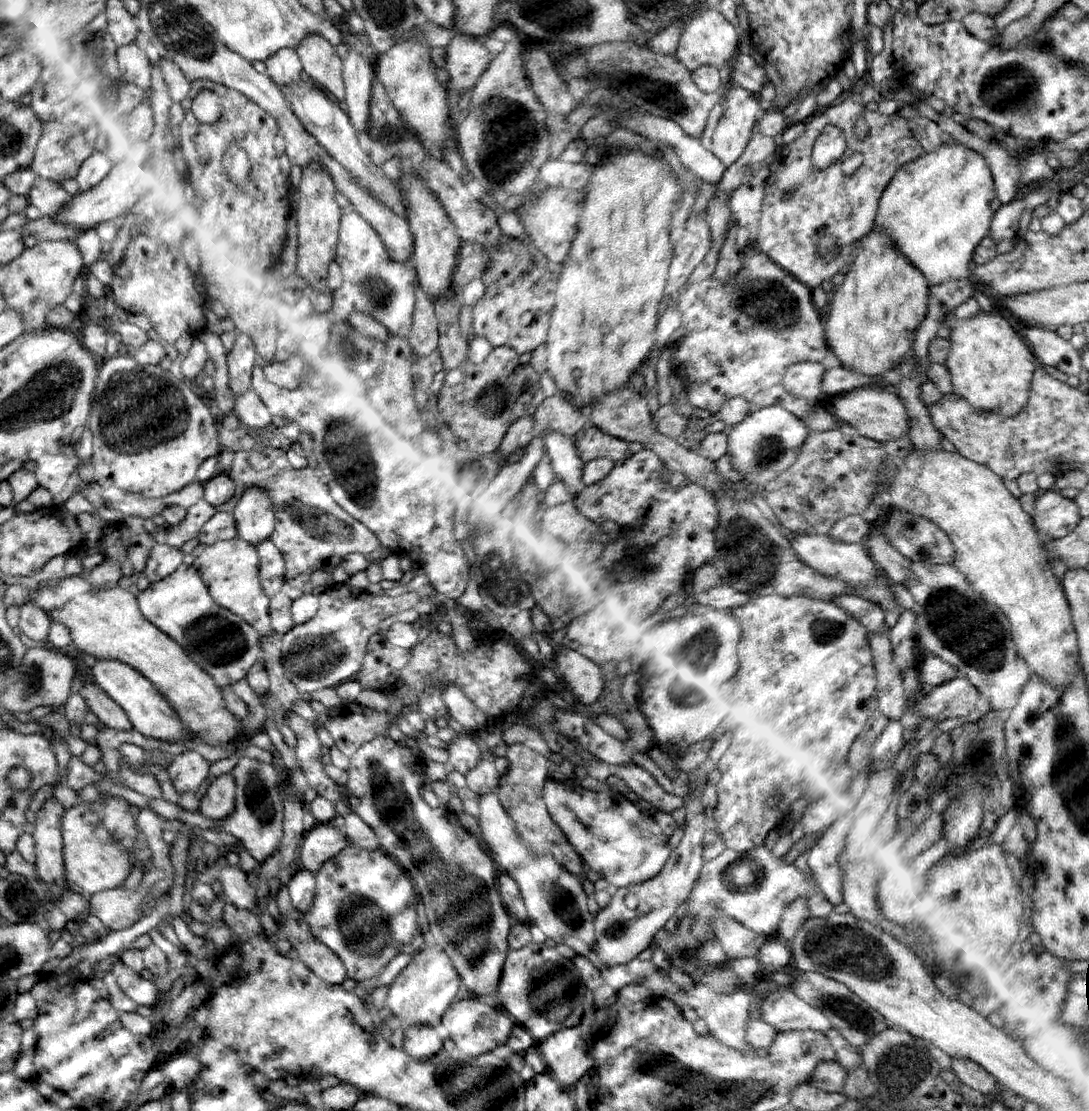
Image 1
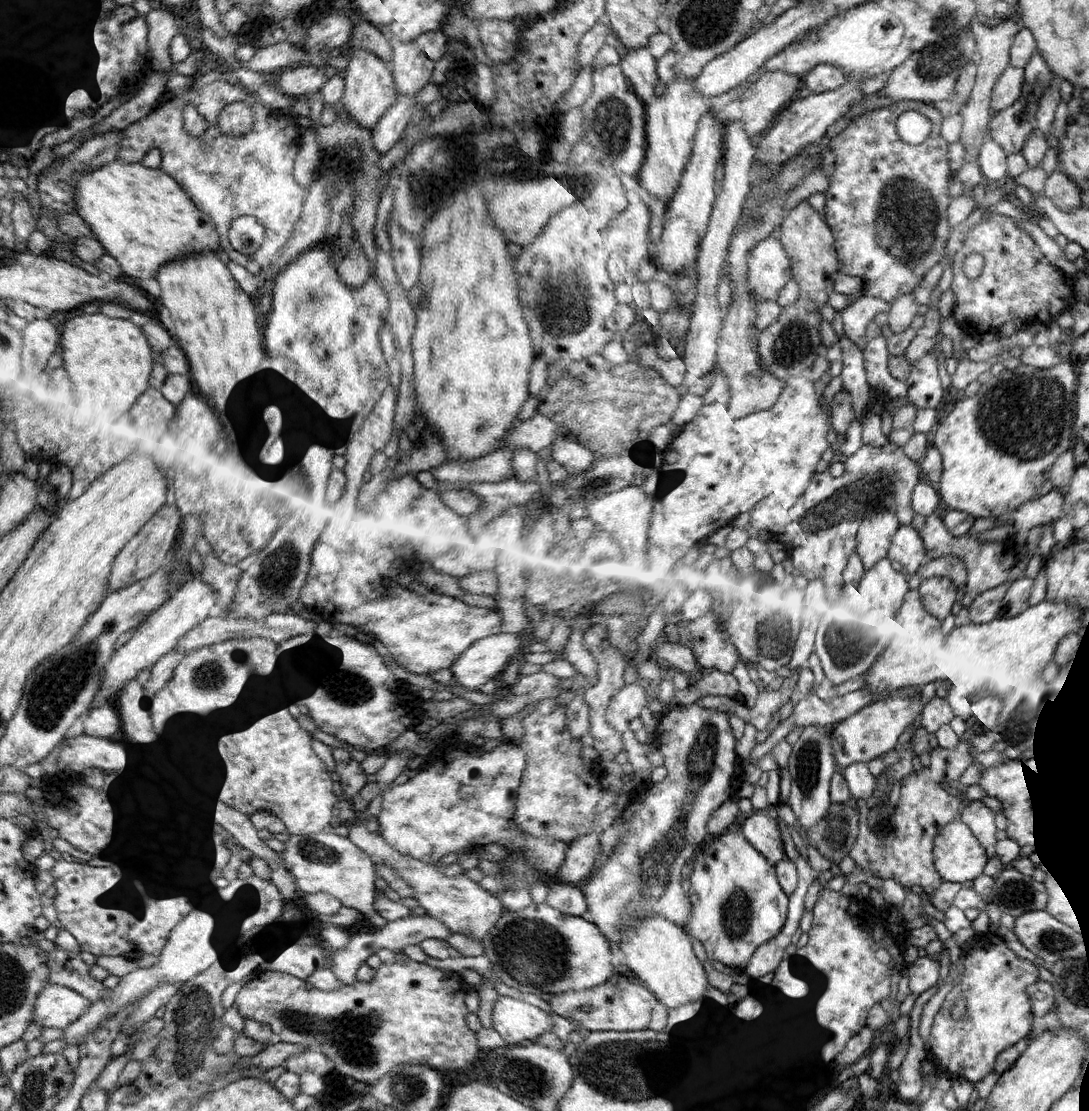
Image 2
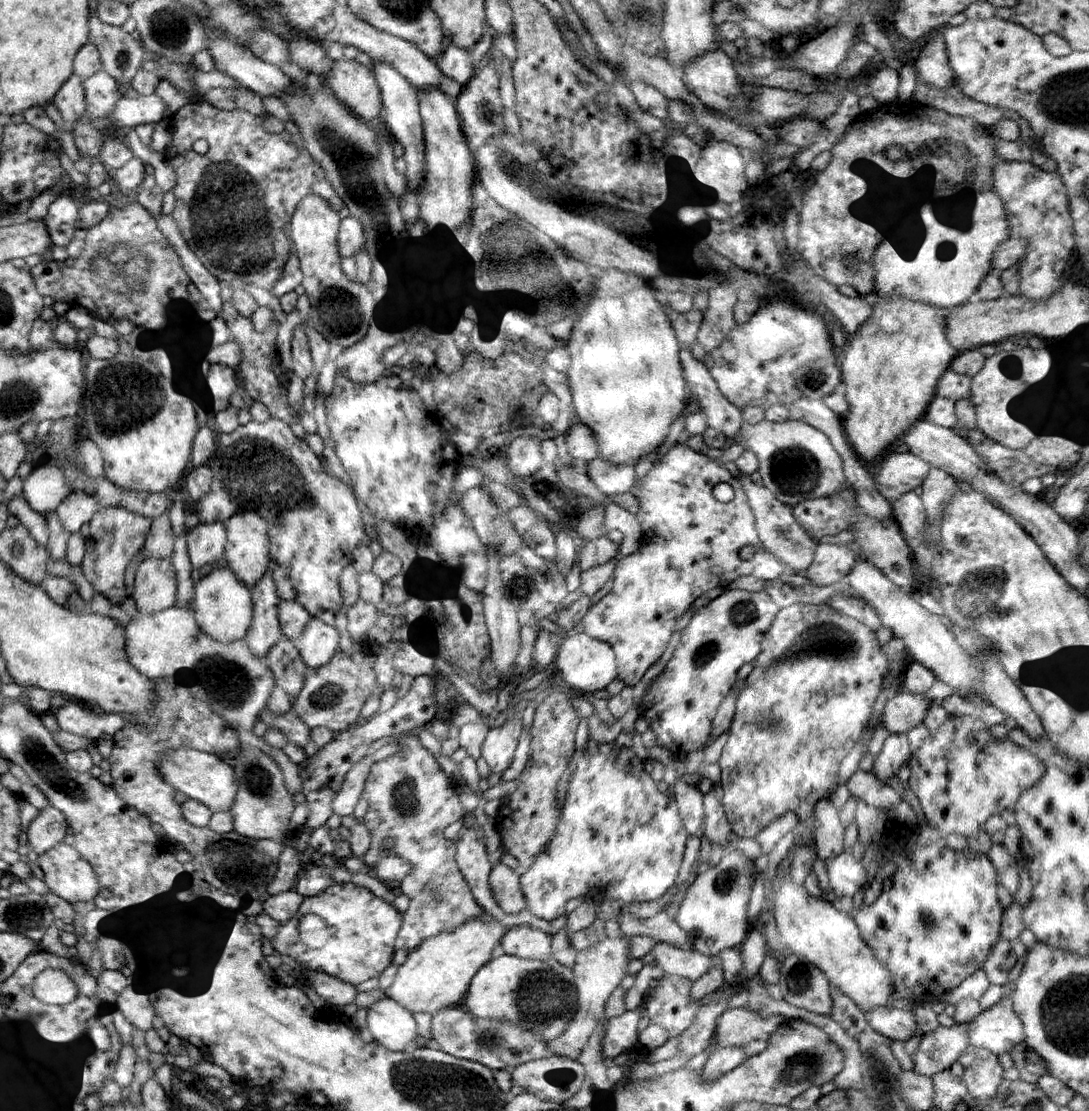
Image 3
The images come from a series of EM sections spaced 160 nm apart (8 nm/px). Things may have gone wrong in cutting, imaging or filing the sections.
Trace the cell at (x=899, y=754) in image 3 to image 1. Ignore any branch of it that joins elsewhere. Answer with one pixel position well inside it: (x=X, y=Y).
(x=881, y=792)

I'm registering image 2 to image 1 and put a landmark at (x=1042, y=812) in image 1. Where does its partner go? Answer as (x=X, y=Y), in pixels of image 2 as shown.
(x=10, y=839)

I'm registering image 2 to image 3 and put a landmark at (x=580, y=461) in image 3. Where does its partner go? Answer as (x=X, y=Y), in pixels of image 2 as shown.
(x=515, y=484)

